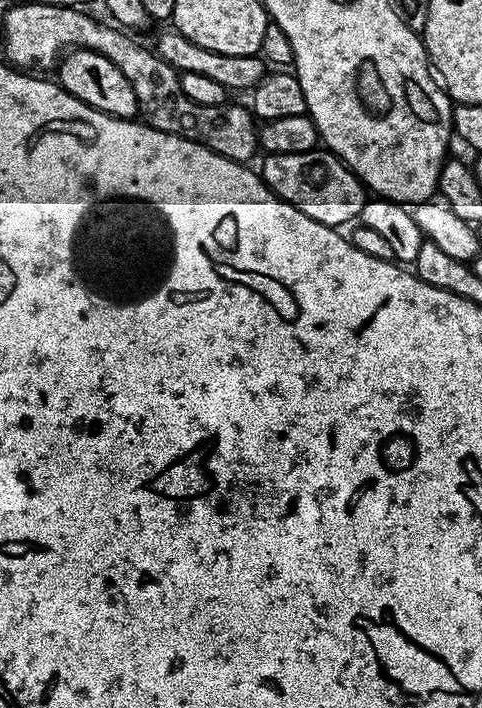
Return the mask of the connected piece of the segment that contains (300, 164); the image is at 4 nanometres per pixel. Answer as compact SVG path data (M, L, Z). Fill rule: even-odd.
M313 150L302 154L267 153L263 157L264 165L258 168L258 175L274 195L290 202L306 218L322 222L326 226L339 229L340 224L351 225L364 208L366 189L352 172L352 169L327 150ZM351 220L353 220L351 222Z

